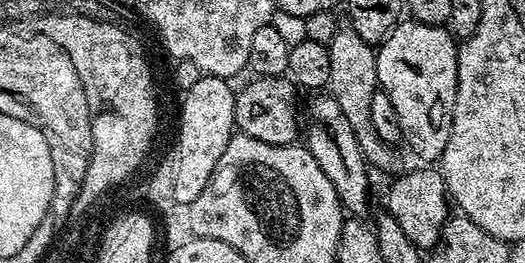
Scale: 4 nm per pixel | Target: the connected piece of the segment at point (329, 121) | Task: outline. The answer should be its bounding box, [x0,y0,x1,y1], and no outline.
[302,95,370,215]

